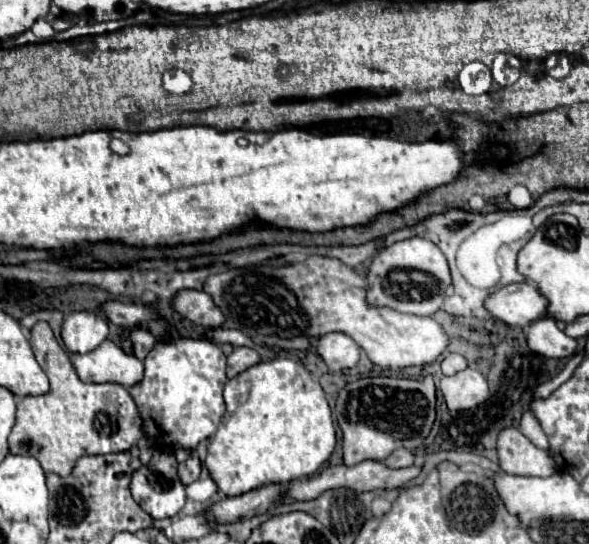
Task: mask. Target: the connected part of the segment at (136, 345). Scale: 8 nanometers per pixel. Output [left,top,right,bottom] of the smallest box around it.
[129,329,157,359]

